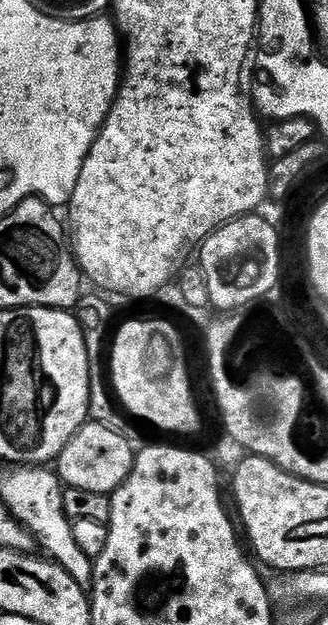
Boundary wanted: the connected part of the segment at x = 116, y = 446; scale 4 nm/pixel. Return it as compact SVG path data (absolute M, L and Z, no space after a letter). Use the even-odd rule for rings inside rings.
M88 422L79 427L59 452L57 471L64 485L92 494L110 494L129 478L135 465L136 449L115 428Z

